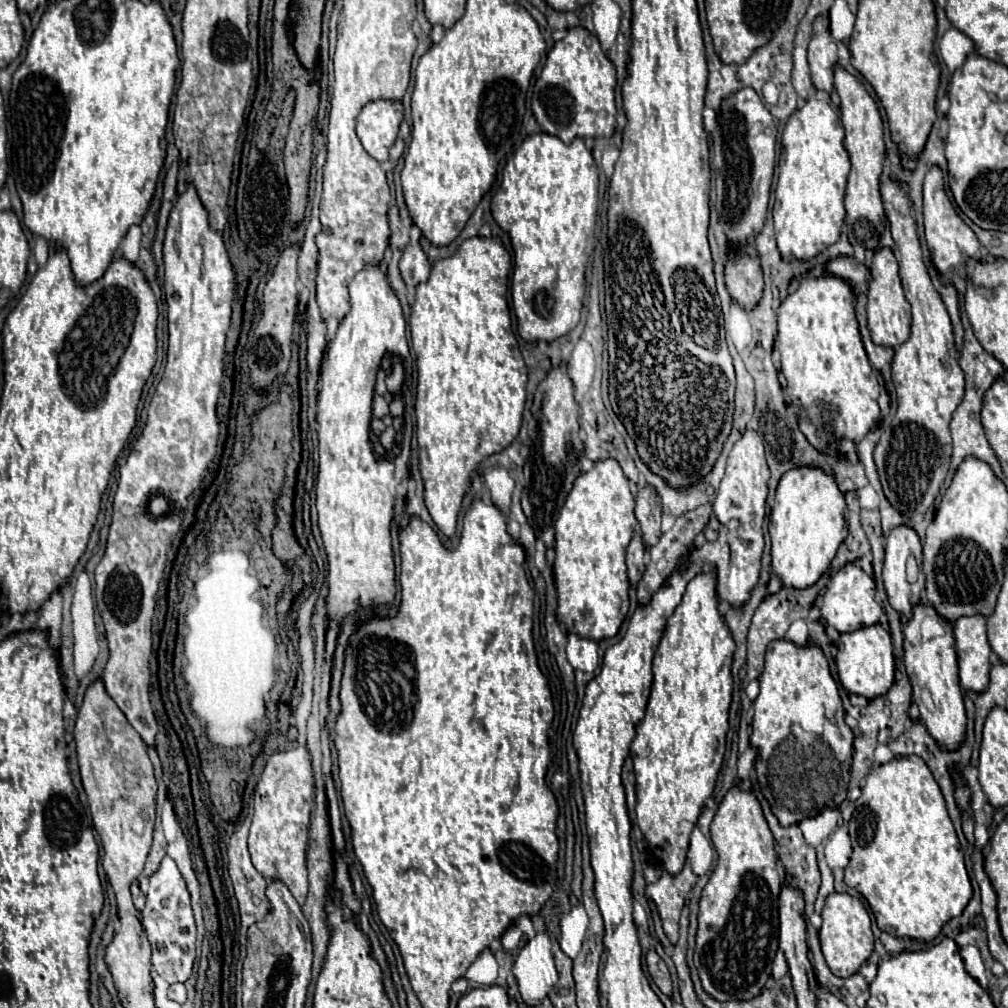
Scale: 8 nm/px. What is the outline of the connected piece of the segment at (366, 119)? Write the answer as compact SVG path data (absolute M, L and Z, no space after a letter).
M370 101L362 107L356 121L356 133L364 149L376 161L388 161L388 151L396 141L398 127L404 119L402 101Z

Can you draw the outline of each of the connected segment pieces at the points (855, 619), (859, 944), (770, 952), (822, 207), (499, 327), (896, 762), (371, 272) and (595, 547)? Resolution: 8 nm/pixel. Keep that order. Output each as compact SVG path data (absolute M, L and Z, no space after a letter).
M854 563L844 565L832 575L828 583L828 591L824 593L824 599L822 599L822 621L826 625L834 627L838 633L850 633L860 627L876 625L880 615L882 615L882 607L876 601L876 583L872 577L868 577Z
M832 893L822 909L822 927L820 927L820 945L826 965L836 977L850 977L868 961L874 949L874 935L870 929L870 915L866 913L860 899L850 897L848 893Z
M732 787L720 803L710 825L710 833L718 853L718 865L714 867L700 897L694 965L698 969L702 989L710 997L716 1001L748 1001L762 993L766 981L772 975L772 961L778 951L778 895L782 881L776 871L774 837L762 815L758 799L752 795L752 791L738 787Z
M816 91L792 113L782 133L778 185L774 199L774 231L784 261L808 261L834 245L844 223L844 191L850 173L850 153L844 147L840 109L824 91Z
M470 237L454 255L432 263L426 283L414 289L410 315L412 349L416 351L418 389L416 389L416 433L420 445L420 473L424 477L426 507L446 537L454 537L462 495L472 475L488 455L508 447L518 431L526 401L526 365L512 333L508 311L508 273L510 253L498 237Z
M894 757L890 763L876 767L862 787L856 811L850 819L852 857L844 871L844 883L854 887L870 905L876 923L892 937L910 937L932 941L946 921L958 917L972 897L972 885L964 867L964 853L948 817L944 797L930 769L920 757Z
M382 263L364 265L364 269L350 281L350 311L342 317L334 339L330 341L324 363L322 363L322 385L318 393L318 447L320 447L320 465L316 481L316 509L318 525L324 539L324 549L328 555L328 611L338 617L342 623L348 613L354 613L364 607L378 603L392 603L396 581L394 581L394 559L392 559L392 537L390 523L394 517L396 487L402 481L410 457L410 439L402 441L398 449L374 447L370 441L370 421L372 421L372 397L376 373L380 361L388 351L394 351L406 361L410 381L410 349L406 341L406 323L402 315L400 301L390 285L388 273L382 269Z
M616 459L596 461L590 471L578 475L556 521L554 579L558 619L564 621L566 631L596 641L618 633L630 605L626 545L634 535L636 523L634 497Z

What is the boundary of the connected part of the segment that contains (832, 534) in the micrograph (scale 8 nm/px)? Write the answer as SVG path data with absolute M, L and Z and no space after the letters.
M798 467L782 475L776 489L776 501L770 511L770 541L772 541L772 573L782 581L782 587L808 589L830 567L840 543L846 539L846 501L834 477L822 469Z

